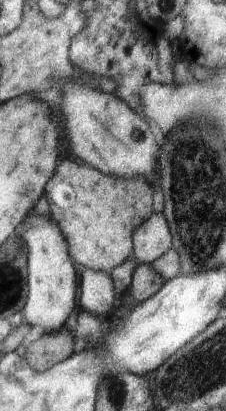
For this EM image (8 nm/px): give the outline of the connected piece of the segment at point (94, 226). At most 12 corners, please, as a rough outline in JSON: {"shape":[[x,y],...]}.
{"shape":[[64,157],[50,218],[72,263],[110,274],[153,215],[144,179]]}

